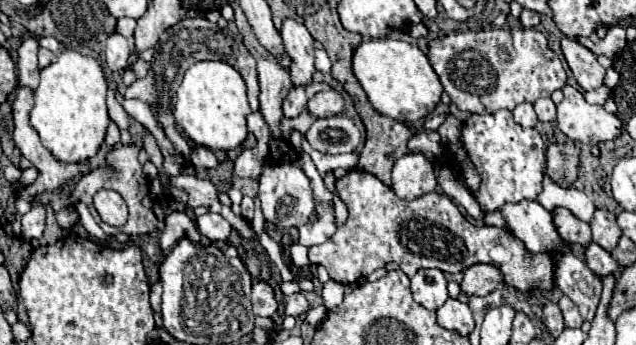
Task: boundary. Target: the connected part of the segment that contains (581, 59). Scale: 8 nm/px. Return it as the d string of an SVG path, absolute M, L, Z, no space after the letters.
M567 37L561 41L561 49L563 49L563 55L565 55L569 69L573 71L577 83L585 91L603 85L605 67L601 67L597 63L597 57L589 49L579 45L575 39L567 39Z

